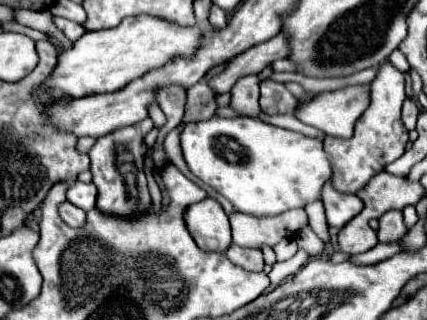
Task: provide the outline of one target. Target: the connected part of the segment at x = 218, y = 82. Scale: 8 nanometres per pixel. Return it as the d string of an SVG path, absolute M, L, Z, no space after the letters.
M275 35L265 43L259 43L251 49L247 49L245 53L237 55L233 61L229 61L225 65L225 69L221 73L217 73L215 77L211 77L207 83L211 87L211 91L215 95L219 93L229 93L231 87L245 75L257 75L261 73L265 67L269 67L273 61L277 59L285 59L287 57L287 41L283 35Z

